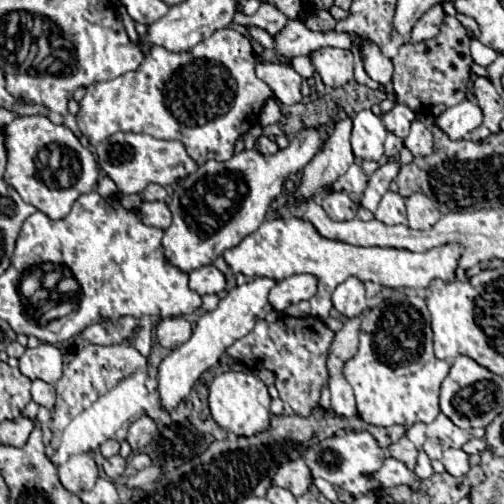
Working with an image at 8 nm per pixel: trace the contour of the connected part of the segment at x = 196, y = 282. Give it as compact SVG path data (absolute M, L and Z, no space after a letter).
M203 266L189 274L189 286L199 294L219 294L225 290L225 276L215 266Z

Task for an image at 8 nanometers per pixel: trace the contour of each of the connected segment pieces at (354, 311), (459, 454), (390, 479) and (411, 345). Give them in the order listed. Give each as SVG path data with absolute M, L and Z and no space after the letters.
M355 278L339 284L335 288L331 300L333 300L333 308L345 318L357 318L367 310L365 286Z
M447 448L447 450L443 452L441 464L443 464L445 470L447 470L451 476L455 476L455 478L465 476L465 474L469 472L469 456L467 456L463 450L459 450L459 448Z
M387 458L383 468L379 470L379 482L383 484L383 488L393 488L393 486L399 486L399 484L413 486L415 482L419 482L419 478L403 462L399 462L395 458Z
M401 294L371 308L363 316L359 340L359 352L343 370L355 390L359 416L373 426L431 424L439 414L439 386L449 364L433 354L431 316L425 300L415 294Z

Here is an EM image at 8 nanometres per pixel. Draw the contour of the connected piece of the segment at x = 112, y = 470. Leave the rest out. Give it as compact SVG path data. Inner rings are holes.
M117 454L117 456L111 456L111 458L105 460L103 470L105 470L105 474L107 474L109 478L119 478L119 476L125 472L125 464L127 464L127 462Z

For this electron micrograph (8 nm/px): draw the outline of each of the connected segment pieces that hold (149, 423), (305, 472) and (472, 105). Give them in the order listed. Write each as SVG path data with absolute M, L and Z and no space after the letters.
M141 416L141 418L137 418L137 420L129 426L127 442L129 442L129 446L133 448L133 452L139 452L139 450L143 450L143 448L153 440L155 434L157 434L155 422L153 422L149 416Z
M303 458L293 460L291 464L283 464L279 468L279 472L275 472L275 486L287 488L289 492L293 492L295 496L303 496L309 492L309 488L313 486L313 476L311 476L311 468L305 464Z
M465 98L463 102L447 108L447 112L439 114L437 122L443 128L443 132L447 132L447 136L451 140L461 140L471 130L475 130L477 126L481 126L483 112L481 112L481 108L477 106L475 100Z

